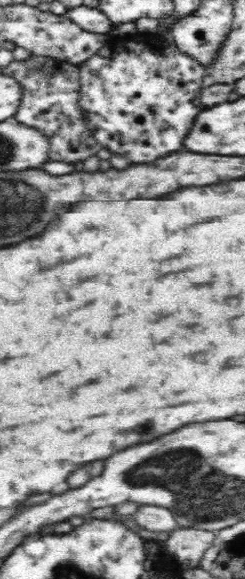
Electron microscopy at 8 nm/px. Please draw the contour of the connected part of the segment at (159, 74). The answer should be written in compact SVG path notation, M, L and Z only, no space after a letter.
M152 37L152 39L148 39L148 45L146 45L146 43L136 43L136 45L132 45L132 49L110 49L109 45L104 45L92 57L89 57L78 66L79 81L81 84L78 93L80 94L80 97L78 97L78 104L80 104L81 111L83 111L83 115L85 115L83 118L85 125L93 132L94 140L96 140L96 143L99 144L101 148L108 149L113 155L125 157L130 164L152 163L162 157L170 156L171 153L181 152L185 149L184 141L187 139L188 133L192 130L196 119L203 110L199 101L200 95L202 95L202 91L205 88L203 81L207 75L206 66L204 66L198 58L180 52L180 48L174 45L174 43L170 43L170 51L168 51L166 47L162 49L160 43L158 43L158 37Z

